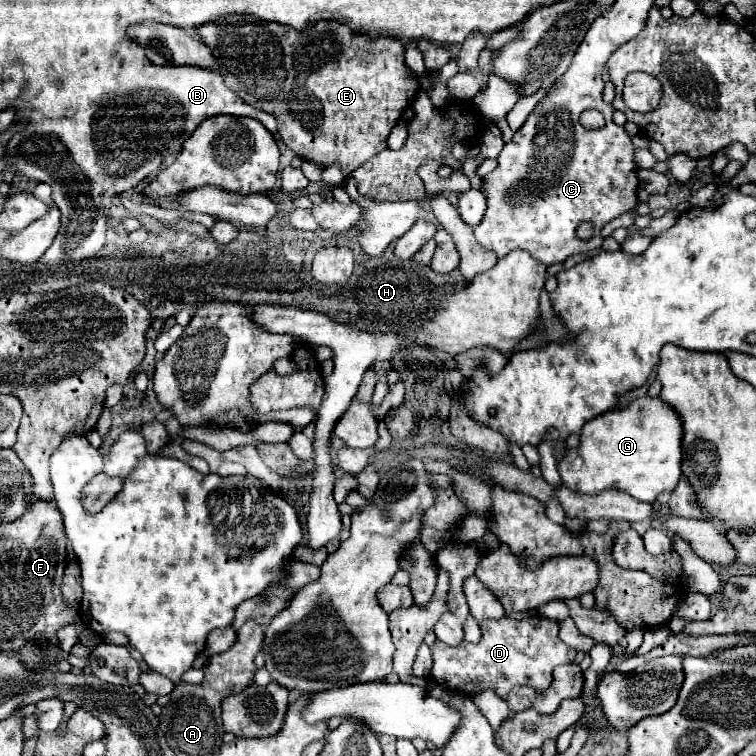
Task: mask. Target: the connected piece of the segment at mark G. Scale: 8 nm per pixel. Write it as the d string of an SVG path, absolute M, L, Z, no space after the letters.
M639 397L623 409L609 409L585 423L577 451L567 449L559 461L561 483L585 495L617 489L653 503L659 493L673 491L681 477L681 437L681 421L669 405L657 397Z

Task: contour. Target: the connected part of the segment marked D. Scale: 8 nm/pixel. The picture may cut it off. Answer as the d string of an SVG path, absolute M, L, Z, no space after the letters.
M533 615L533 617L527 617L523 621L509 619L509 617L501 617L497 621L485 621L481 625L481 631L483 631L483 637L475 645L463 641L459 647L449 647L449 645L437 641L437 645L433 647L433 669L431 669L431 675L433 675L433 679L437 683L441 683L441 685L447 683L447 687L459 689L459 691L463 691L467 695L475 695L479 691L493 689L501 699L505 699L513 687L521 687L521 685L533 687L535 691L545 691L553 681L553 677L551 677L553 669L557 665L573 663L575 653L577 653L575 649L567 647L557 637L559 623L553 621L553 619L541 617L541 615Z

